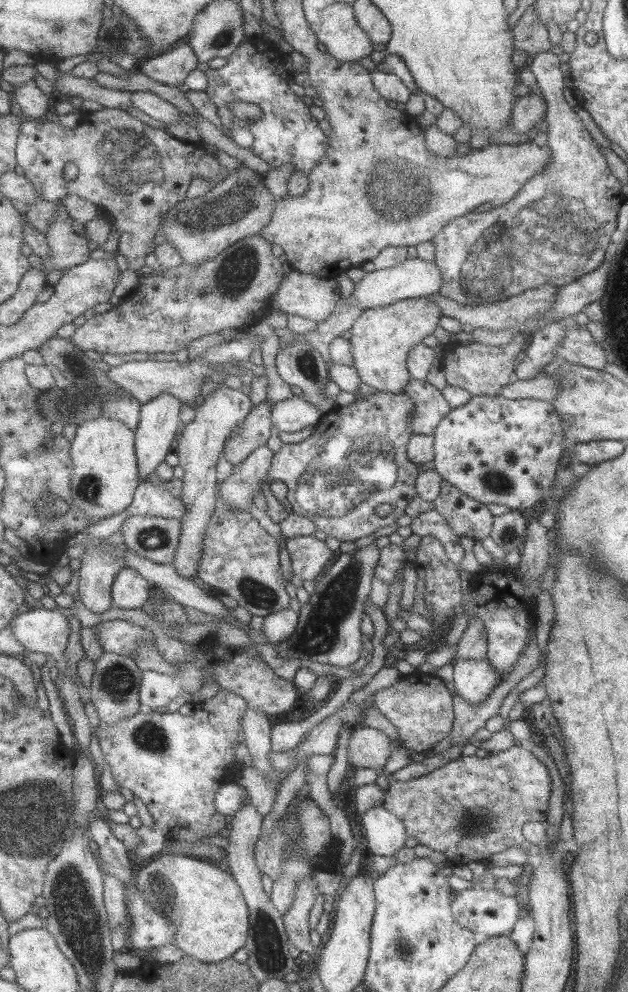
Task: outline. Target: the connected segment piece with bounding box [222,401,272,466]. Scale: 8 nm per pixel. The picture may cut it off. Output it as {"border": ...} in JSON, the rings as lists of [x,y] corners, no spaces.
{"border":[[[259,402],[247,419],[234,428],[226,439],[222,457],[231,464],[239,465],[255,448],[265,445],[270,435],[271,406],[269,402]]]}

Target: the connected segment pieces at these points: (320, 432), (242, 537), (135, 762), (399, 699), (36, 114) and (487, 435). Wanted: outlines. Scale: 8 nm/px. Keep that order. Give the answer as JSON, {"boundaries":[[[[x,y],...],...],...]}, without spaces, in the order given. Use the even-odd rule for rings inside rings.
{"boundaries":[[[[375,390],[375,394],[369,394],[363,401],[355,401],[325,413],[305,440],[297,444],[283,444],[273,454],[260,486],[267,504],[267,516],[277,524],[289,513],[307,517],[317,531],[340,542],[354,542],[373,534],[378,528],[393,525],[399,516],[405,514],[407,503],[416,495],[414,482],[420,473],[419,466],[410,462],[406,454],[407,442],[413,436],[409,431],[411,412],[413,403],[405,395],[395,396]],[[274,479],[287,487],[285,502],[278,502],[269,491]],[[383,503],[391,505],[393,512],[385,517],[377,517],[375,506]]],[[[217,500],[203,533],[202,558],[196,577],[234,598],[251,615],[267,616],[287,609],[289,596],[279,569],[278,544],[245,510],[230,510]]],[[[219,690],[211,698],[195,703],[194,713],[189,716],[178,711],[159,714],[144,708],[115,724],[108,724],[99,719],[101,725],[96,731],[97,740],[100,742],[103,758],[111,767],[113,778],[143,800],[155,822],[151,826],[136,828],[139,836],[146,842],[134,851],[136,861],[149,861],[155,858],[153,856],[163,854],[170,839],[195,842],[221,834],[221,831],[228,827],[229,818],[216,811],[214,796],[227,779],[235,779],[239,773],[238,767],[235,767],[232,748],[239,742],[245,742],[240,718],[244,716],[248,706],[243,697]]],[[[412,673],[402,676],[391,686],[378,690],[371,696],[371,704],[397,729],[401,747],[412,752],[429,754],[431,748],[452,729],[454,714],[452,695],[435,675]]],[[[33,78],[22,83],[13,93],[17,106],[27,118],[34,121],[48,119],[45,112],[49,110],[51,98],[47,94],[43,94]]],[[[471,395],[467,404],[451,409],[441,418],[432,438],[433,468],[442,480],[481,504],[501,504],[521,512],[537,507],[547,496],[556,477],[555,470],[565,458],[561,449],[561,442],[565,441],[564,432],[555,407],[541,400]]]]}

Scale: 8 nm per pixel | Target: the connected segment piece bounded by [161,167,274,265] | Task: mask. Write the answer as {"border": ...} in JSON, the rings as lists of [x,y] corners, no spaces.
{"border":[[[248,167],[235,168],[220,181],[204,196],[177,203],[162,224],[163,240],[171,241],[188,265],[212,259],[238,240],[259,235],[270,221],[274,209],[273,196],[260,182],[256,171]]]}

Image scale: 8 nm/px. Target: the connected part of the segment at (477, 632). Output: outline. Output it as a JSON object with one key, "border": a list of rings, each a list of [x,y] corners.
{"border":[[[471,617],[457,643],[453,659],[485,659],[487,632],[480,618]]]}

